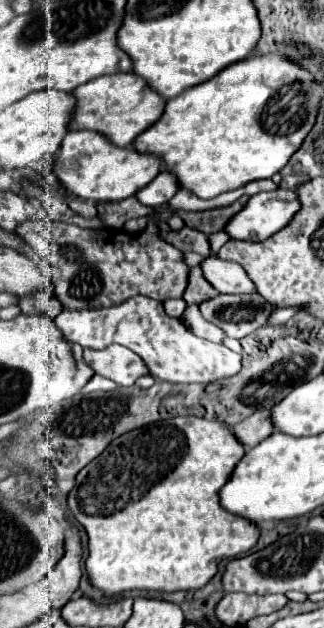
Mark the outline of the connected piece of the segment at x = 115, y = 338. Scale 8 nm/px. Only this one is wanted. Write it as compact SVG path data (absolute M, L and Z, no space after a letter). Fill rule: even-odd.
M134 296L118 306L98 308L98 310L62 310L62 314L58 314L58 318L56 318L56 326L70 344L80 344L82 348L98 350L98 348L108 348L110 344L122 344L122 346L130 348L146 362L146 366L154 378L166 380L166 382L210 384L210 382L216 382L222 378L230 378L240 370L240 354L228 350L224 344L214 344L214 342L194 336L178 318L170 318L164 312L162 302L150 300L148 296Z

